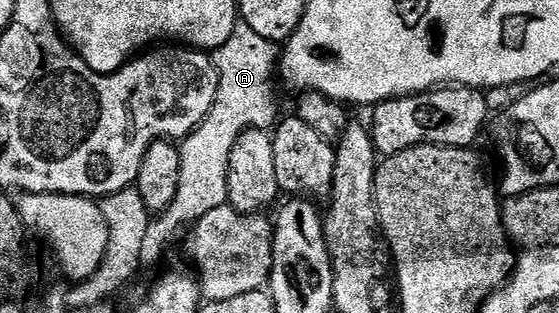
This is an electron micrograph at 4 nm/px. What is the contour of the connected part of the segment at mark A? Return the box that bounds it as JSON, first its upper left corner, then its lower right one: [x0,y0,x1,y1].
[141,24,281,267]

